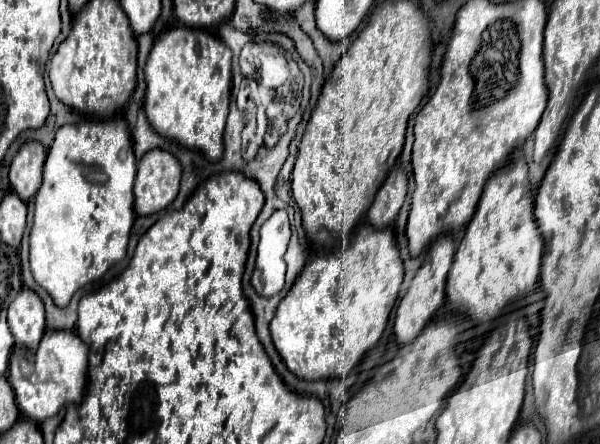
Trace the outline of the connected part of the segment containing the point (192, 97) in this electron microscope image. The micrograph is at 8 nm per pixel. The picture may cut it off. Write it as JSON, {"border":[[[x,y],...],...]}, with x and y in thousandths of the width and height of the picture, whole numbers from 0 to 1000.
{"border":[[[288,63],[258,95],[242,176],[242,257],[255,293],[295,315],[302,329],[332,338],[348,360],[365,360],[385,221],[385,113],[352,72]]]}

